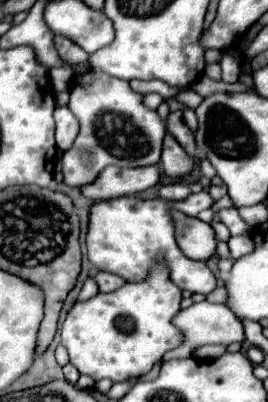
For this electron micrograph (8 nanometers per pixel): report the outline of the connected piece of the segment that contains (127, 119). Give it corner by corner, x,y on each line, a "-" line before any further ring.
74,67
74,73
76,77
74,87
70,89
70,111
80,121
80,133
74,141
74,147
62,157
64,183
70,187
88,185
108,165
148,167
160,163
166,123
156,111
150,111
142,105
142,95
134,93
128,81
110,77
96,69
78,73

